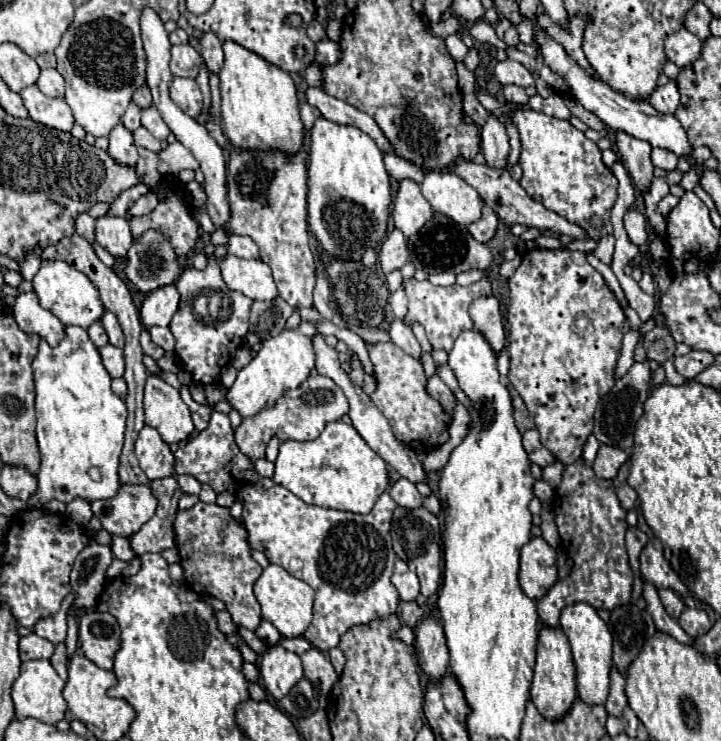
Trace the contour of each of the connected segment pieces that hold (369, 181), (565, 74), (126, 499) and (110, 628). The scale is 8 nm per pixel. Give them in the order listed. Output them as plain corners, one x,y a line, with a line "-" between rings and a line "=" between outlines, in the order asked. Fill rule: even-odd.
317,118
309,148
309,226
325,256
361,260
367,248
377,248
387,232
391,184
381,150
355,126
339,126
=
533,24
533,38
537,42
537,48
539,48
539,54
543,56
543,62
555,72
559,74
567,88
571,90
571,94
589,110
593,112
595,116
599,116
607,126
611,126
613,130
623,130
631,136
637,136
641,140
647,140
653,148
659,146
659,148
667,148
671,152
675,152
677,156
687,156
687,162
691,166
697,166
693,160
691,160
691,152
693,148
689,148
689,140
685,140
685,130
681,128
681,124
677,124
677,118
675,116
665,116
661,112
657,112
649,102
633,102
625,96
621,96
619,92
613,92
607,84
591,78
567,52
561,44
557,44
545,28
537,28
=
129,484
129,488
121,486
115,498
97,500
91,504
91,508
109,534
129,538
155,514
157,498
151,494
147,484
=
77,610
79,646
83,654
103,670
113,668
113,658
121,644
121,628
109,612

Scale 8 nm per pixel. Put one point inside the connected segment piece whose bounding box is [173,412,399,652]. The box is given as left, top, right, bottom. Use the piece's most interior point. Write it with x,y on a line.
347,558

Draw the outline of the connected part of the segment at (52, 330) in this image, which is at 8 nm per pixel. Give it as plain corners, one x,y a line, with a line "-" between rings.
35,290
21,292
17,296
13,318
23,332
41,336
43,340
47,340
49,346
57,346
65,338
65,326
53,312
39,306

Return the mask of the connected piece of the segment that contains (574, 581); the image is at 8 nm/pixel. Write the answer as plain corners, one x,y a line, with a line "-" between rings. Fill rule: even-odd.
577,460
569,466
565,466
563,480
561,480
561,486
557,488
555,500
557,500
557,504
553,504
555,524
557,524
557,530
561,536
561,544
567,548
569,556
573,558
573,570
565,580
559,580
553,584
553,588
537,602
537,610
539,610
539,618
543,624
558,628
560,627
561,608
565,608
565,604
585,600
587,604
593,604
593,608
597,608
597,610
599,608
615,610
615,608
627,604
631,598
631,590
633,590
633,572
631,572
627,548
625,548
625,530
627,530
625,514
627,512
621,506
611,480
597,478
591,466
585,468
585,464
581,464
581,460

